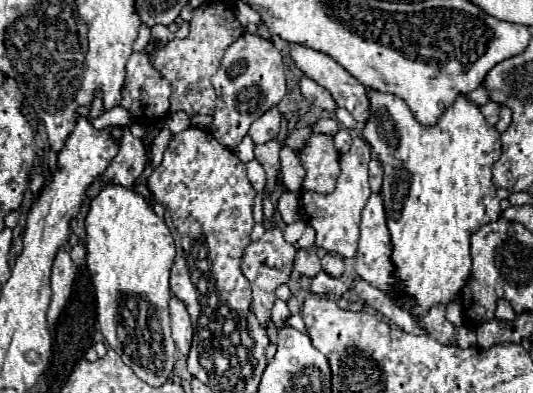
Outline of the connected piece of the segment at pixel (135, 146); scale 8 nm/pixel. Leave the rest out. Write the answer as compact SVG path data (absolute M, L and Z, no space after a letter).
M112 130L112 136L122 138L120 140L120 154L116 154L116 158L110 162L102 180L94 182L88 188L88 200L94 198L106 182L114 182L114 184L122 184L126 188L132 188L134 180L144 172L144 168L148 164L148 154L146 154L144 142L140 138L134 138L126 130Z

